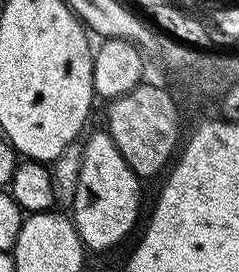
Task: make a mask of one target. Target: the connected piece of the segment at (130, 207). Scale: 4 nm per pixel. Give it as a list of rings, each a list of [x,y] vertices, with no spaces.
[[[107,131],[96,132],[88,141],[82,144],[84,153],[82,154],[82,174],[78,174],[78,190],[74,194],[70,205],[70,219],[76,226],[81,240],[84,241],[85,249],[92,248],[112,248],[115,244],[120,244],[132,232],[132,227],[136,224],[136,219],[140,216],[140,184],[141,177],[122,158],[118,146],[109,138]]]

